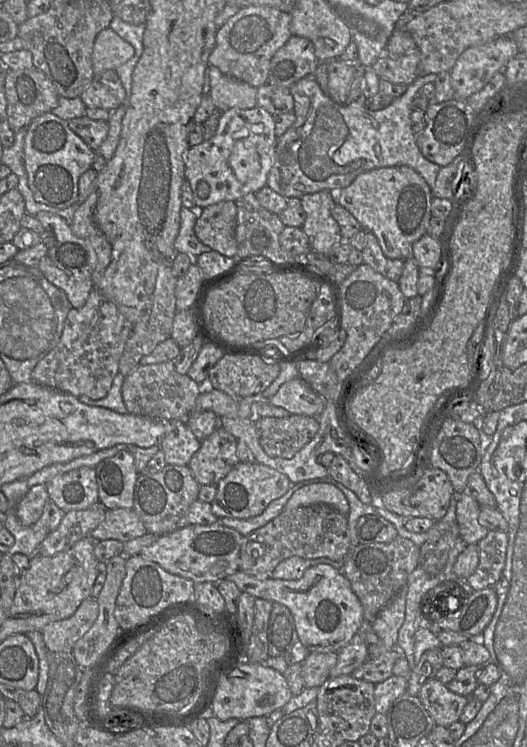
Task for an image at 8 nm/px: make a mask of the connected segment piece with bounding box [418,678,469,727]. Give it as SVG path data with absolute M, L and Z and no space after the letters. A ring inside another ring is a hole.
M437 678L426 682L418 697L435 724L445 727L459 721L469 698L452 692Z

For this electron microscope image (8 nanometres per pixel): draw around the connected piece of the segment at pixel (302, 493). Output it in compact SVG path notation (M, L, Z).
M312 483L302 486L287 501L284 510L314 504L328 505L345 516L349 513L349 503L345 495L330 483Z

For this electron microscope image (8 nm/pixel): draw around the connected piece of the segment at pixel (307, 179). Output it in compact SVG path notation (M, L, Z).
M433 73L417 77L413 83L407 86L407 89L403 95L401 95L398 98L395 98L393 102L387 107L377 111L372 111L366 108L363 99L353 101L352 103L349 104L338 104L329 95L323 92L319 83L315 79L314 75L307 75L301 78L299 81L294 83L289 88L290 93L294 99L293 113L295 115L295 121L282 136L277 138L274 163L267 178L267 186L286 198L296 197L300 199L305 194L315 193L322 190L329 190L329 191L341 190L349 186L359 174L374 168L405 165L417 171L425 179L429 187L433 187L441 166L427 160L421 153L420 149L417 146L417 136L415 136L415 134L412 131L410 115L411 112L413 111L412 101L416 97L419 89L427 83L434 83L436 77L437 74Z

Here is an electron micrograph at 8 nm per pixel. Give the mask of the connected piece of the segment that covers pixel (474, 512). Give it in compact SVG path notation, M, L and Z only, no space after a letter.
M465 491L456 505L456 522L460 537L467 544L478 543L489 529L479 522L480 505Z

